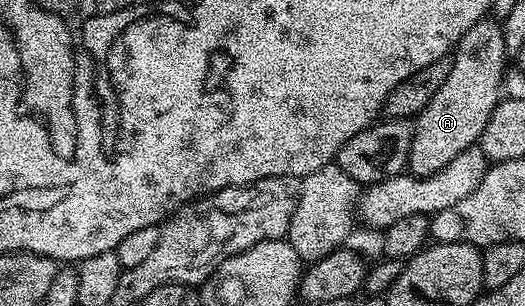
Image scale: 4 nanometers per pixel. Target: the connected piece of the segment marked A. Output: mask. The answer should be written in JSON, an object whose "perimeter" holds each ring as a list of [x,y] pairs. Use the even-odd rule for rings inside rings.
{"perimeter":[[[485,19],[474,23],[474,27],[462,35],[451,54],[452,66],[450,75],[446,75],[446,83],[434,91],[434,99],[430,99],[414,118],[407,172],[414,177],[433,177],[450,163],[450,159],[462,155],[462,151],[479,142],[494,107],[502,100],[506,72],[504,60],[509,57],[499,20]]]}

